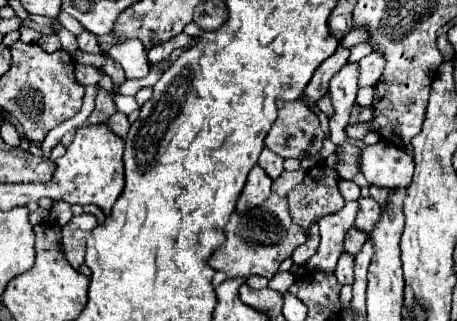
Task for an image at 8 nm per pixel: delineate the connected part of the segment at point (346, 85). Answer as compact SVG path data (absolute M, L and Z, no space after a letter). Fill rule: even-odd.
M348 63L330 79L328 85L328 95L336 111L334 117L330 117L330 135L332 143L336 145L346 143L348 139L344 127L348 125L356 93L358 93L358 63Z

